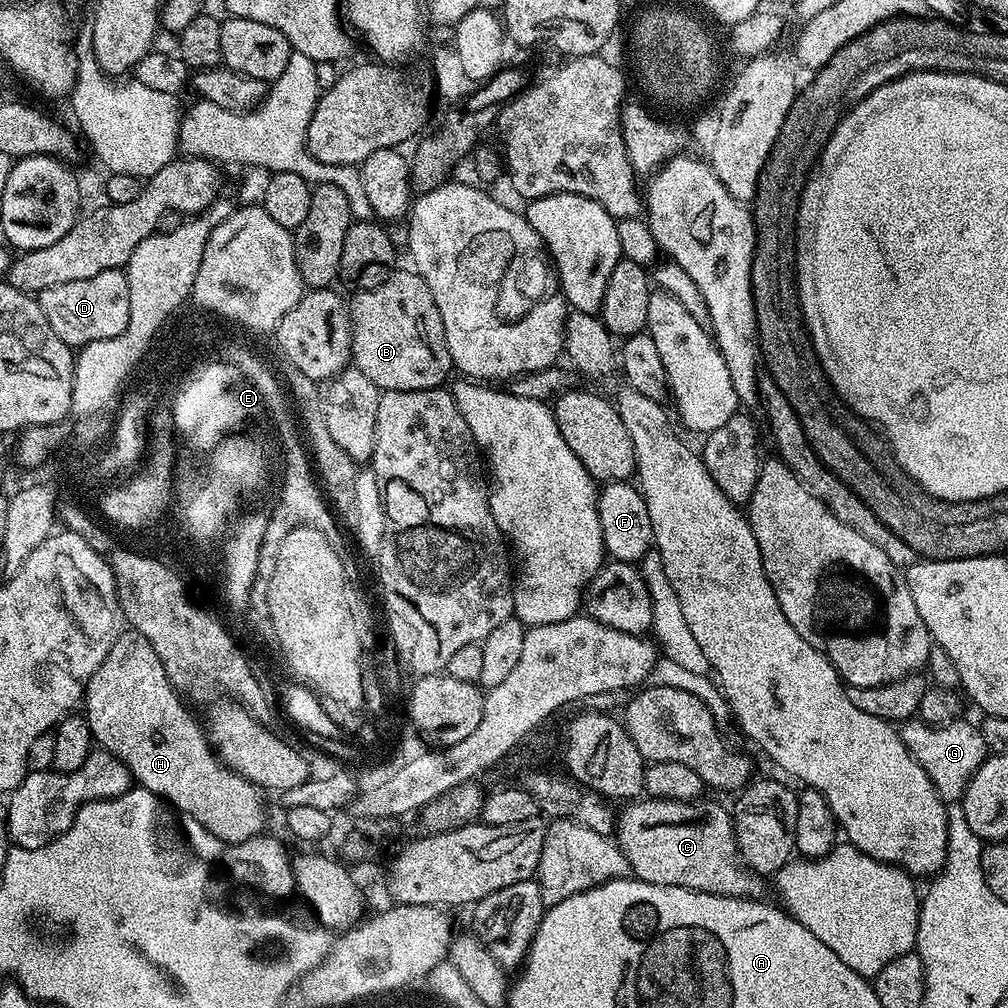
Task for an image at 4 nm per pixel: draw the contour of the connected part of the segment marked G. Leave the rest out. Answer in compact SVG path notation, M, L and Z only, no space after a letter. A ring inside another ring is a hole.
M913 718L899 729L904 745L910 754L926 770L930 782L945 802L956 802L963 797L970 778L986 758L984 739L975 723L964 724L963 719L953 724L926 724L919 718Z

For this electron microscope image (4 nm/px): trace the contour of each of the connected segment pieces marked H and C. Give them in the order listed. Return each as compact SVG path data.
M124 630L117 635L102 666L98 666L98 670L94 670L94 674L88 679L82 708L85 708L83 711L92 731L93 741L102 746L103 751L117 756L139 787L153 792L177 813L192 816L225 845L246 842L261 835L265 793L237 772L230 771L220 761L215 748L208 743L201 721L199 724L192 717L191 710L180 699L181 693L170 682L158 654L154 654L154 646L150 646L150 642L142 638L142 634Z
M636 798L625 803L615 817L614 840L626 856L631 875L642 882L658 886L689 888L691 892L709 892L712 896L738 896L760 898L765 894L765 877L752 871L740 858L736 849L736 828L732 824L731 811L716 800L658 800Z

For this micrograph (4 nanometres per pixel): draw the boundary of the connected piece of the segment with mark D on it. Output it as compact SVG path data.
M121 269L106 270L102 274L94 274L94 278L82 278L82 282L62 282L62 286L54 286L50 290L42 290L38 293L40 309L46 314L46 322L73 349L79 350L86 344L92 344L95 340L114 338L122 334L128 325L128 277Z

